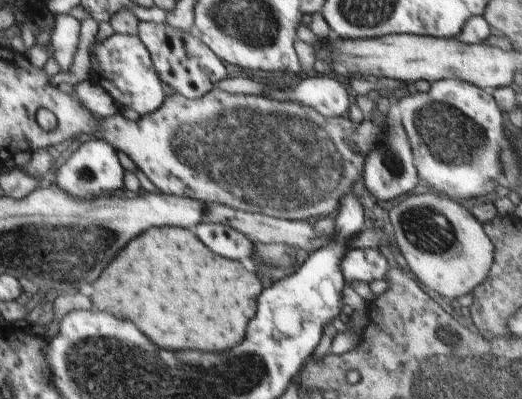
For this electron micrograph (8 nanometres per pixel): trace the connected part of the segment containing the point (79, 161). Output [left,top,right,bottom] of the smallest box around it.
[59,138,125,194]

